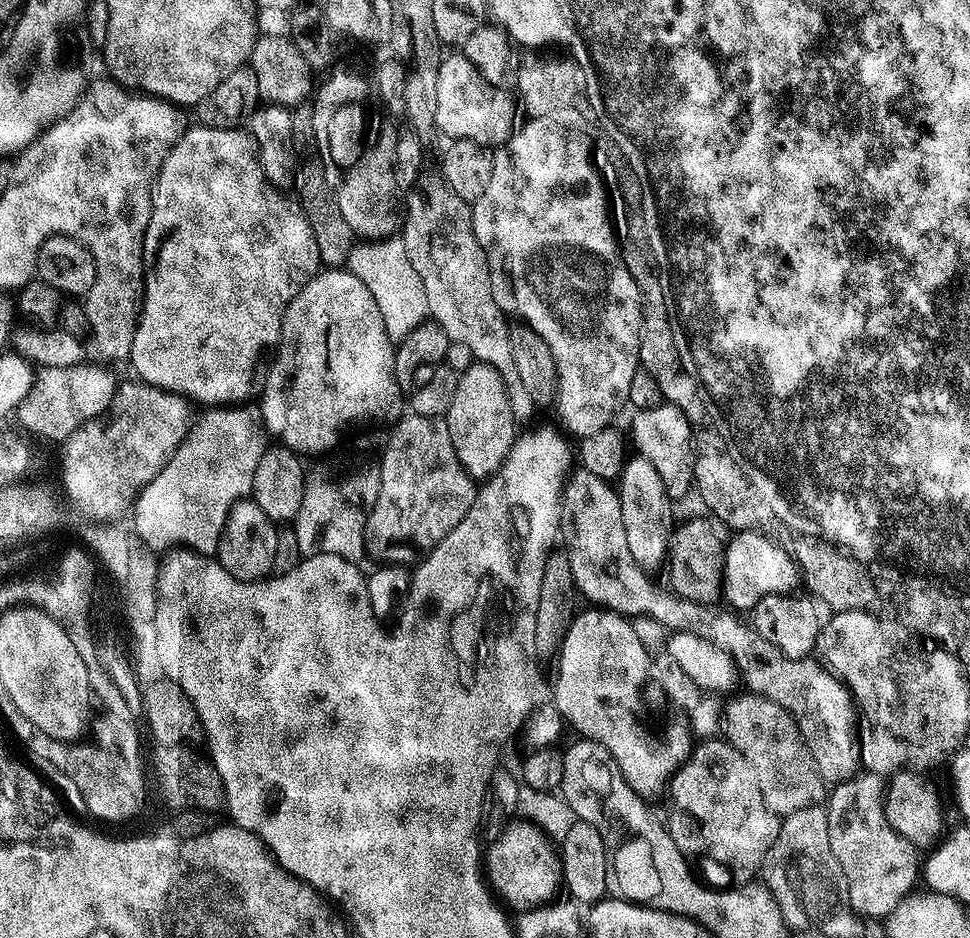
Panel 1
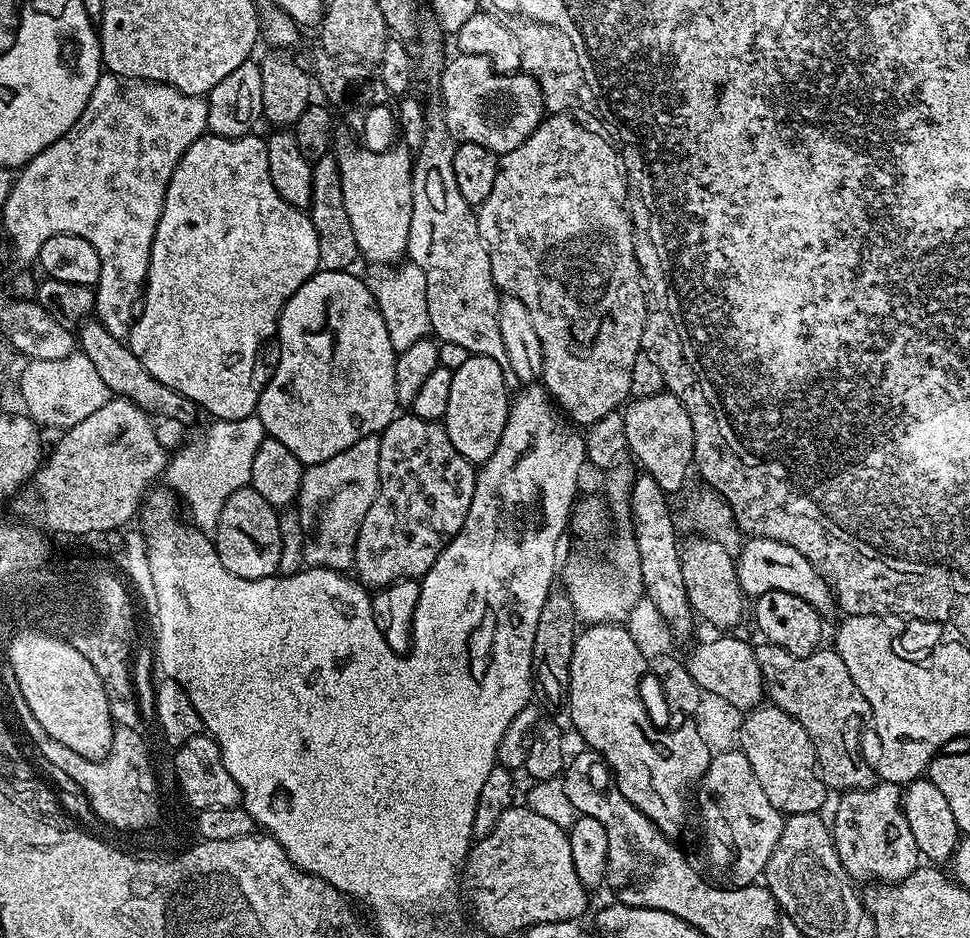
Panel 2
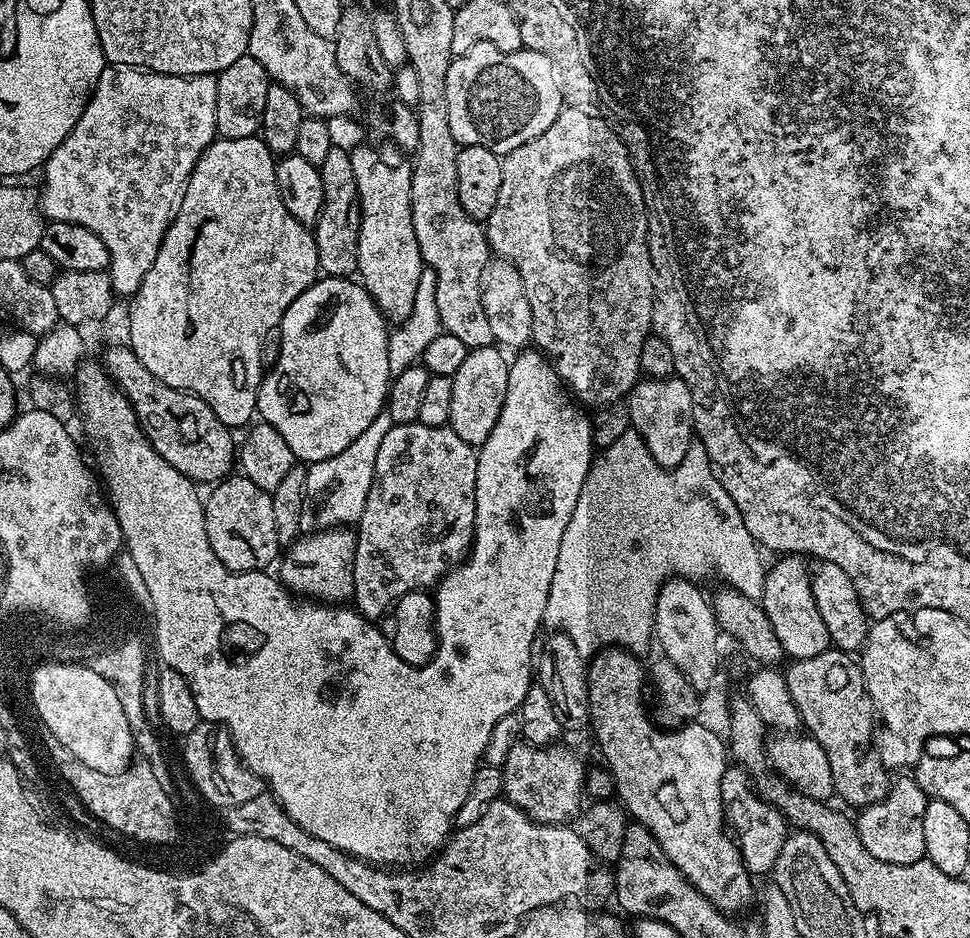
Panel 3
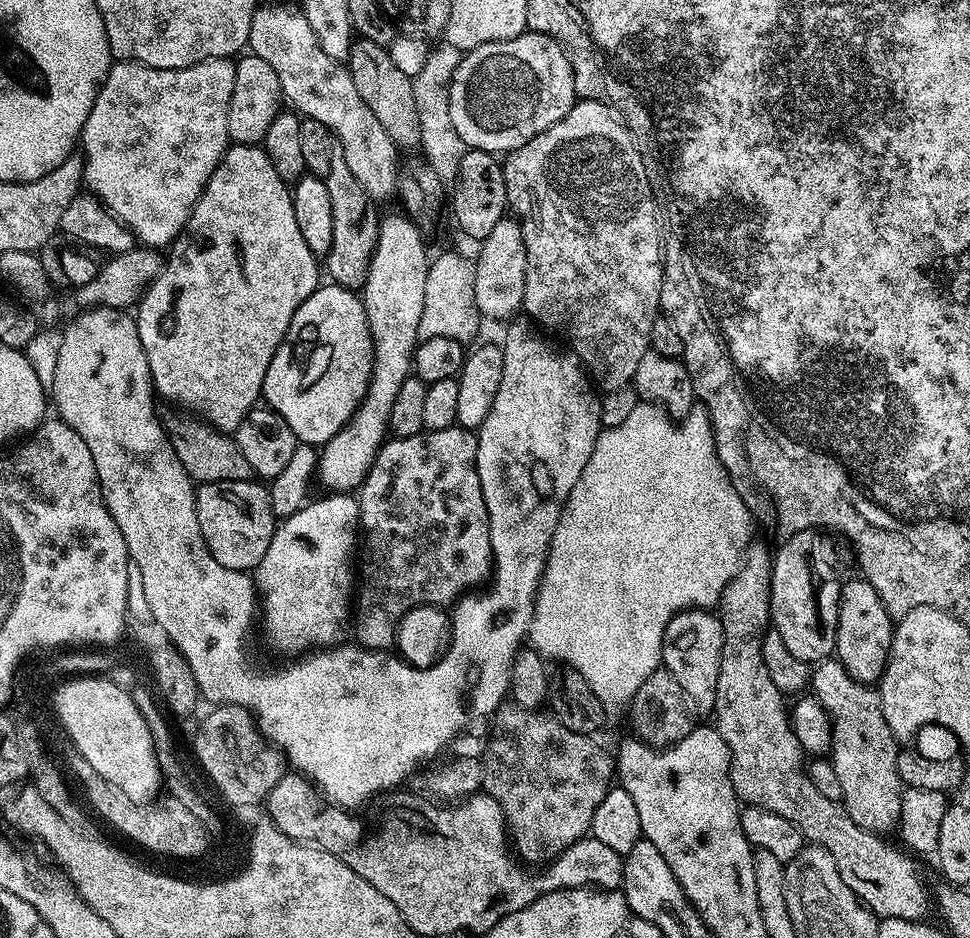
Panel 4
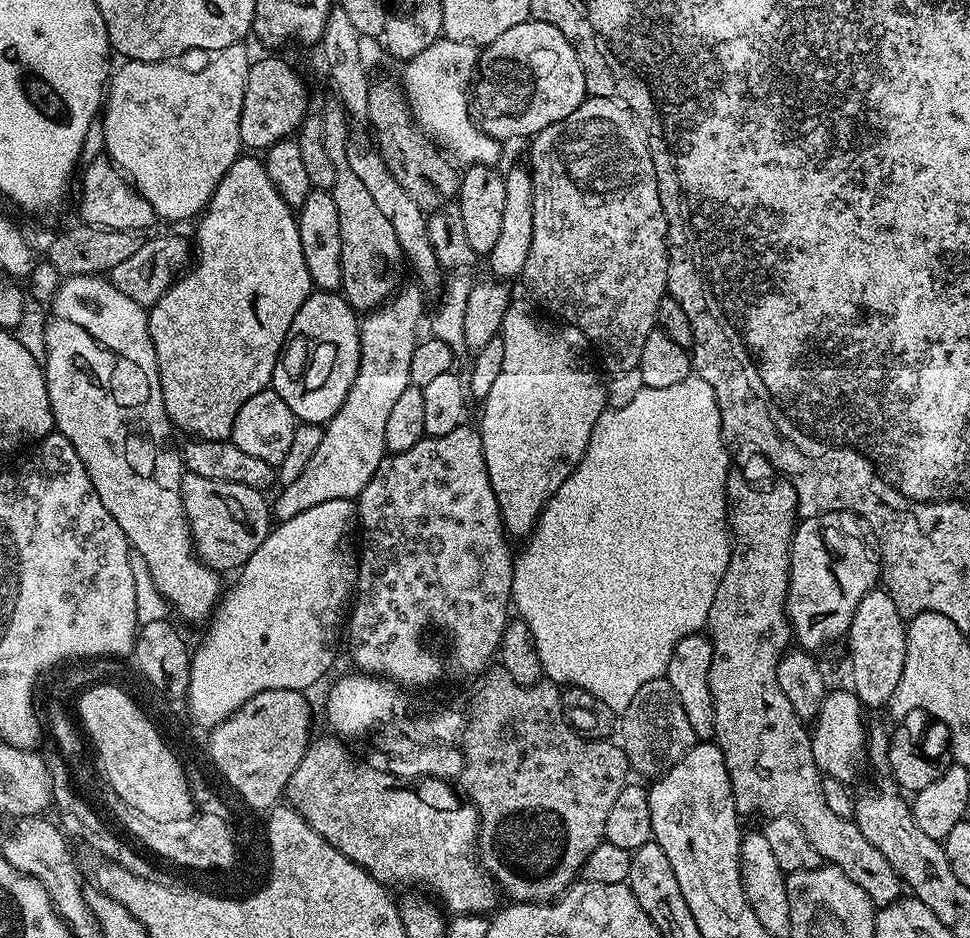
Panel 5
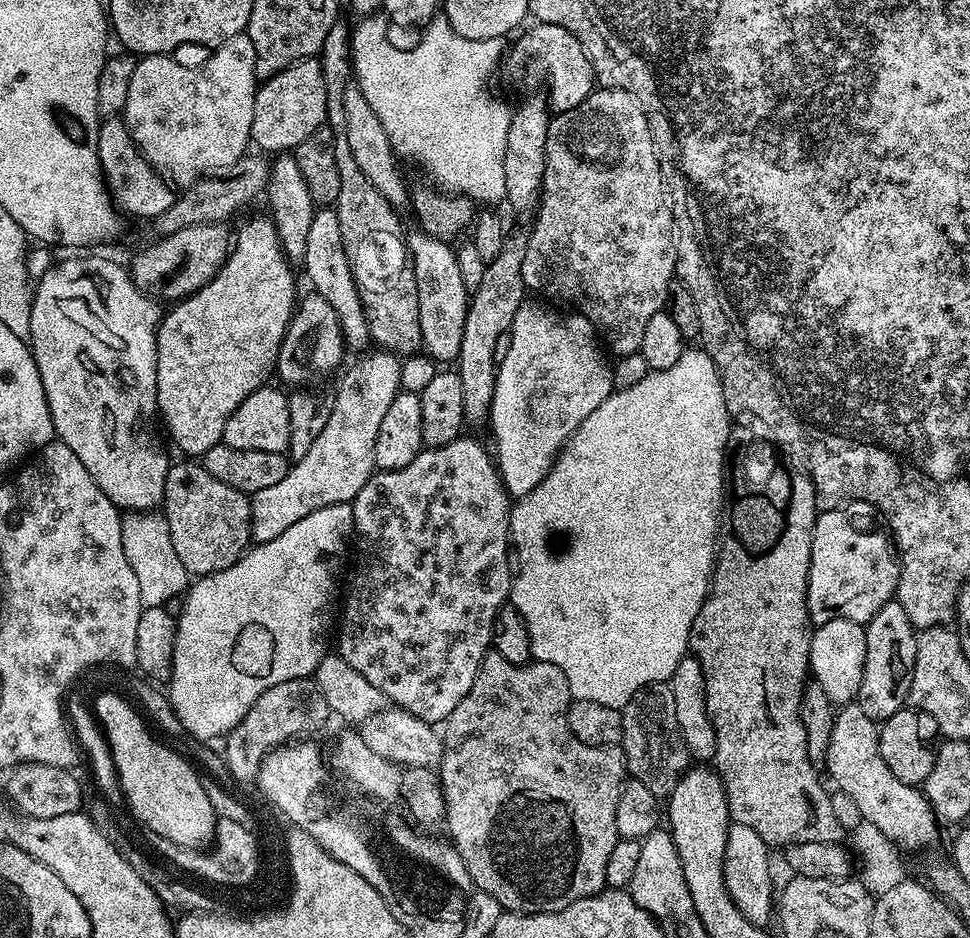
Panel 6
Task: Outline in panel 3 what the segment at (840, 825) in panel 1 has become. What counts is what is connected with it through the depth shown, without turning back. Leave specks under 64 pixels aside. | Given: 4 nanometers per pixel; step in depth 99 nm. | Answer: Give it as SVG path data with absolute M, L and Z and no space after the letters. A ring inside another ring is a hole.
M911 775L901 776L904 776L901 780L891 781L886 798L863 805L859 809L860 817L857 815L854 823L858 830L858 838L862 838L862 846L866 846L866 850L870 850L874 858L882 862L913 864L925 859L926 830L922 828L922 818L926 814L930 797Z

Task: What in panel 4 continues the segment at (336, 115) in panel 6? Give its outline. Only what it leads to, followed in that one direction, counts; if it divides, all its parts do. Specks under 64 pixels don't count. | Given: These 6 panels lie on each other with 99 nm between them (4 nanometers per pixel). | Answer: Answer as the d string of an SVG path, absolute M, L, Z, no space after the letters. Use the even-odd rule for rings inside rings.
M333 143L330 150L330 174L323 179L326 190L330 190L330 211L334 217L334 234L330 238L330 250L326 257L327 279L342 288L363 289L372 251L378 242L381 213L376 212L377 201L372 200L361 183L354 178L354 174L350 174L346 158L342 158L340 144Z

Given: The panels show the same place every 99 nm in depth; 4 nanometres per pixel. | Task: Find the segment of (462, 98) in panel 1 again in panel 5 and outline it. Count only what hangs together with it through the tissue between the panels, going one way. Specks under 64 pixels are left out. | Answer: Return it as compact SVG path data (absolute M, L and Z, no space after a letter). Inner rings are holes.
M526 19L483 45L470 84L468 112L472 121L495 140L507 142L515 132L531 138L546 126L570 118L582 106L590 92L584 71L586 65L578 62L574 46L558 26Z

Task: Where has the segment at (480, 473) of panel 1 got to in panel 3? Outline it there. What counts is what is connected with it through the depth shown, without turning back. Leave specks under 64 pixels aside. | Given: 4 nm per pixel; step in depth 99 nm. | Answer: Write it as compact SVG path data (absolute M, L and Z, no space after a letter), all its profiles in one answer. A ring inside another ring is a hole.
M496 346L473 348L466 354L458 374L454 374L451 377L454 391L450 398L450 418L448 419L447 427L452 428L454 434L458 434L458 438L462 438L462 442L473 446L484 444L486 438L490 438L490 430L494 430L494 426L498 426L498 414L502 414L502 402L506 402L508 365L510 363L509 357L506 358L503 354L505 355Z

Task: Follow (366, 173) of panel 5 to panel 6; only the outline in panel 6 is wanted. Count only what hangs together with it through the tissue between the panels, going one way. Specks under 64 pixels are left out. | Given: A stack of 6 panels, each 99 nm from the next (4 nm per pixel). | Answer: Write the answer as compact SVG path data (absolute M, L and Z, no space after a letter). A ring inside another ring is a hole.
M419 230L406 236L408 254L412 257L414 282L418 282L418 322L420 339L427 355L437 362L455 361L462 346L462 326L466 324L469 290L462 282L457 253L447 240L439 240Z

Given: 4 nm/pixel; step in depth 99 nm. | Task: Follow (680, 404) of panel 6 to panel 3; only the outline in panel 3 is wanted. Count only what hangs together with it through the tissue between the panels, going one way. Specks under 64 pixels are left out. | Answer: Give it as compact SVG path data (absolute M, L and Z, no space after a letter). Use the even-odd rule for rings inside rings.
M629 430L618 438L608 448L603 449L593 459L592 468L586 474L586 482L582 486L582 494L578 494L578 502L574 506L574 514L566 526L566 534L562 534L562 546L558 546L558 566L554 570L554 582L550 582L550 598L546 602L544 611L544 624L549 629L557 632L564 632L578 646L578 650L586 658L593 654L613 646L623 648L633 654L640 654L647 640L651 641L654 636L654 625L656 623L656 599L660 593L660 588L673 578L683 578L693 582L704 582L707 576L717 576L729 588L736 588L746 598L760 602L764 598L764 574L766 564L760 561L762 555L761 549L756 543L756 539L746 530L746 522L742 522L742 514L738 506L734 506L734 498L726 494L726 486L716 477L716 472L712 468L710 458L706 450L700 443L693 443L686 458L676 468L663 468L658 466L650 454L650 450L644 444L642 439L635 430Z

